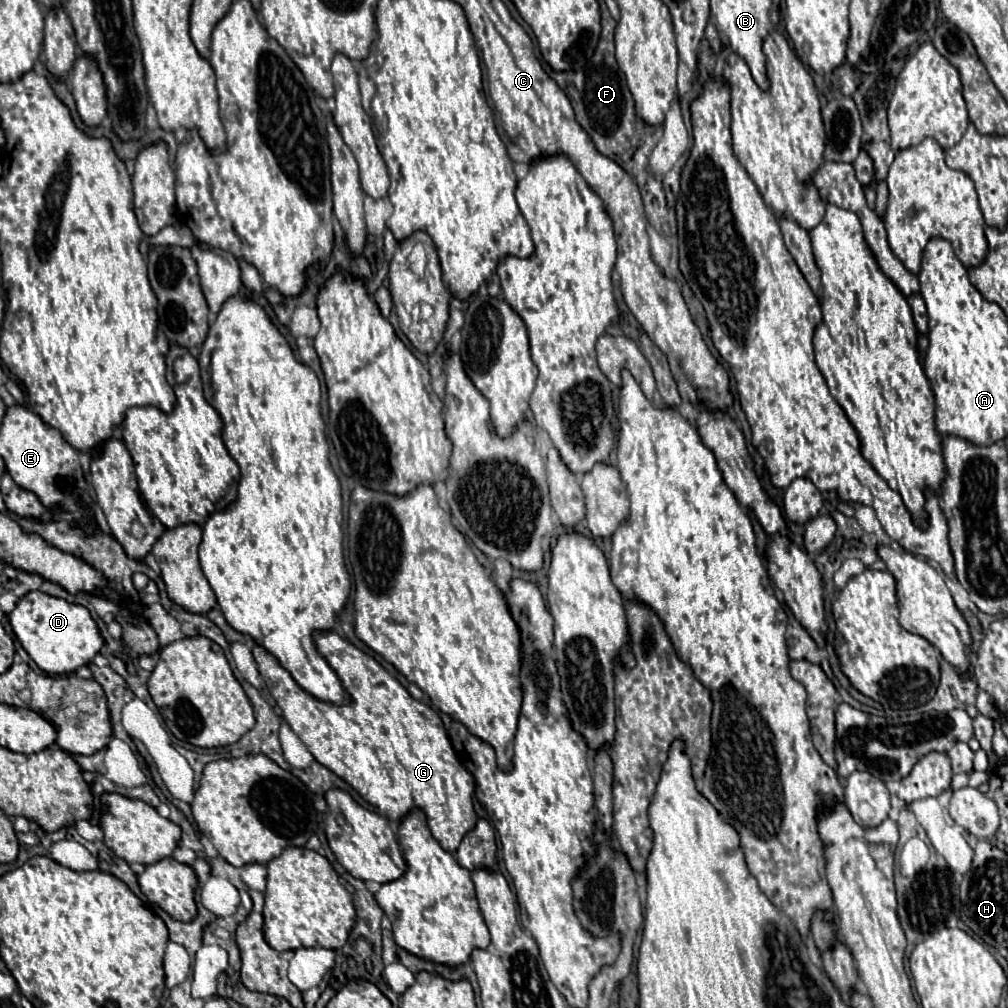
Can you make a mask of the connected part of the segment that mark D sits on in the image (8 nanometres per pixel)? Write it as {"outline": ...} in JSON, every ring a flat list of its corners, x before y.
{"outline":[[31,591,21,597,17,607,11,611,9,621,23,649,47,675,73,673,79,667,89,665,105,643,97,623,83,605,75,605,41,591]]}

